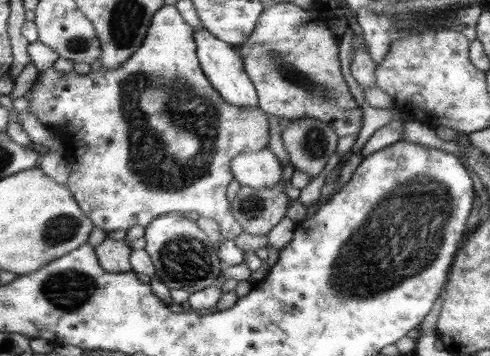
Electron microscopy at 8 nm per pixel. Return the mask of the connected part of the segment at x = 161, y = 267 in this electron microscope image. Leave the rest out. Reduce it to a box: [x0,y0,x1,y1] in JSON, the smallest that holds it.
[145,213,220,294]

